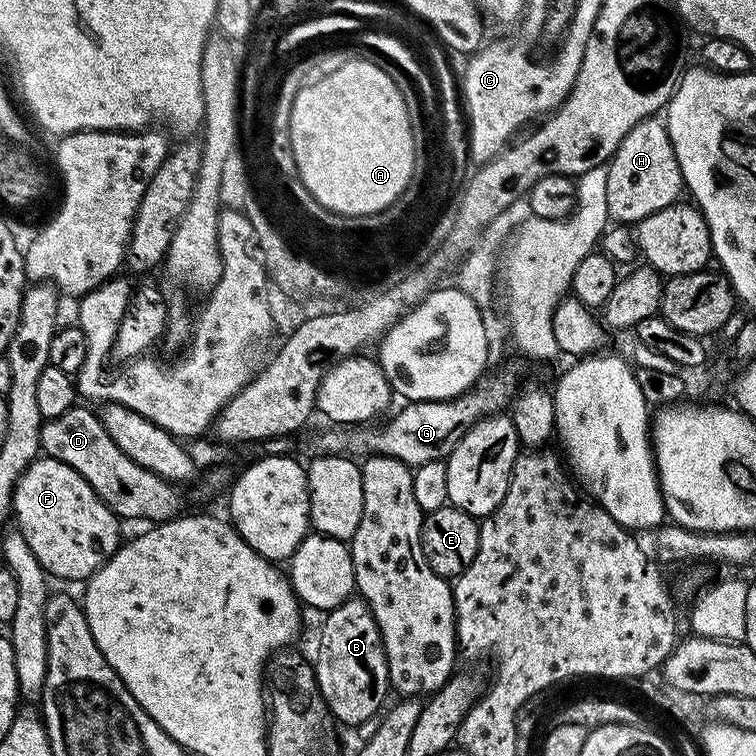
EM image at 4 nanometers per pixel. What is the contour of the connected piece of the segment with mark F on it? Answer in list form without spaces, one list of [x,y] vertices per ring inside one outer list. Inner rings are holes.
[[[37,458],[24,471],[22,478],[16,483],[12,499],[15,527],[26,538],[30,550],[34,550],[34,558],[43,566],[49,577],[57,576],[60,580],[87,581],[119,550],[121,521],[98,498],[98,494],[87,484],[82,474],[76,473],[70,466],[51,458]]]

